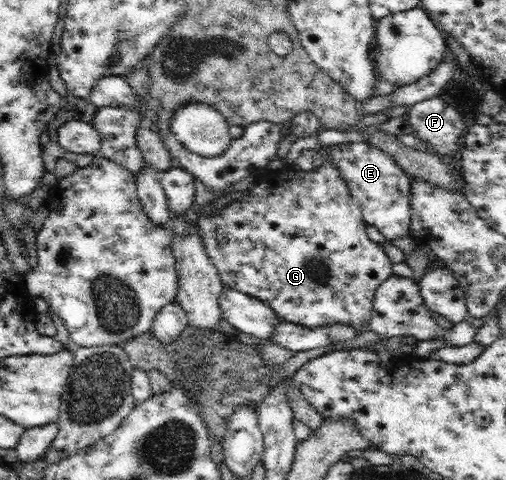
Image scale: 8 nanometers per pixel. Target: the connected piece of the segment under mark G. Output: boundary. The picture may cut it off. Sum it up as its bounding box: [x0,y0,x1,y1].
[196,147,392,330]

